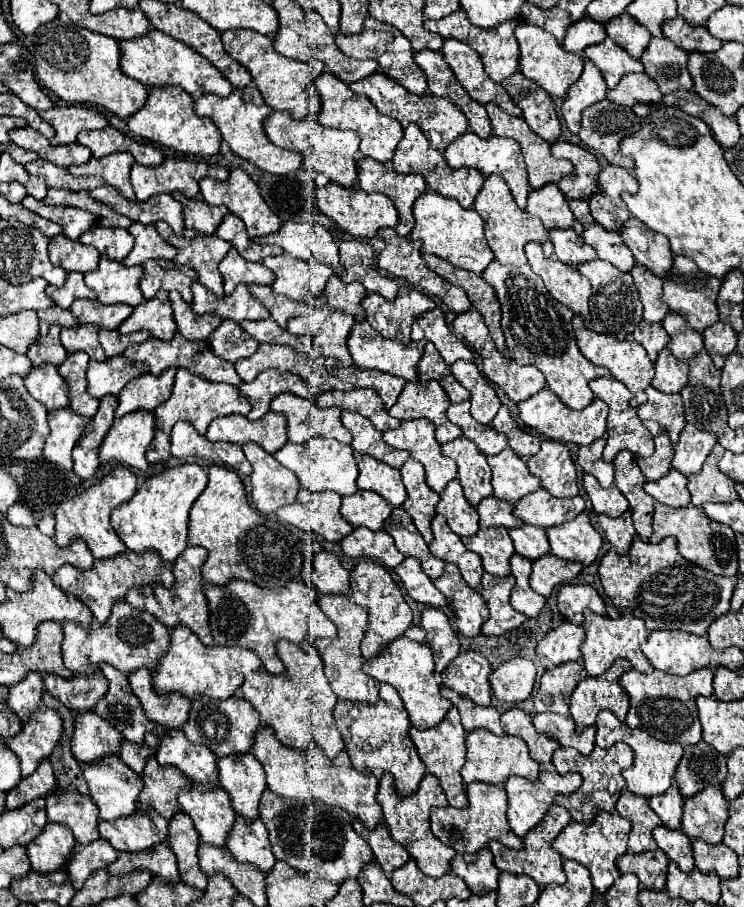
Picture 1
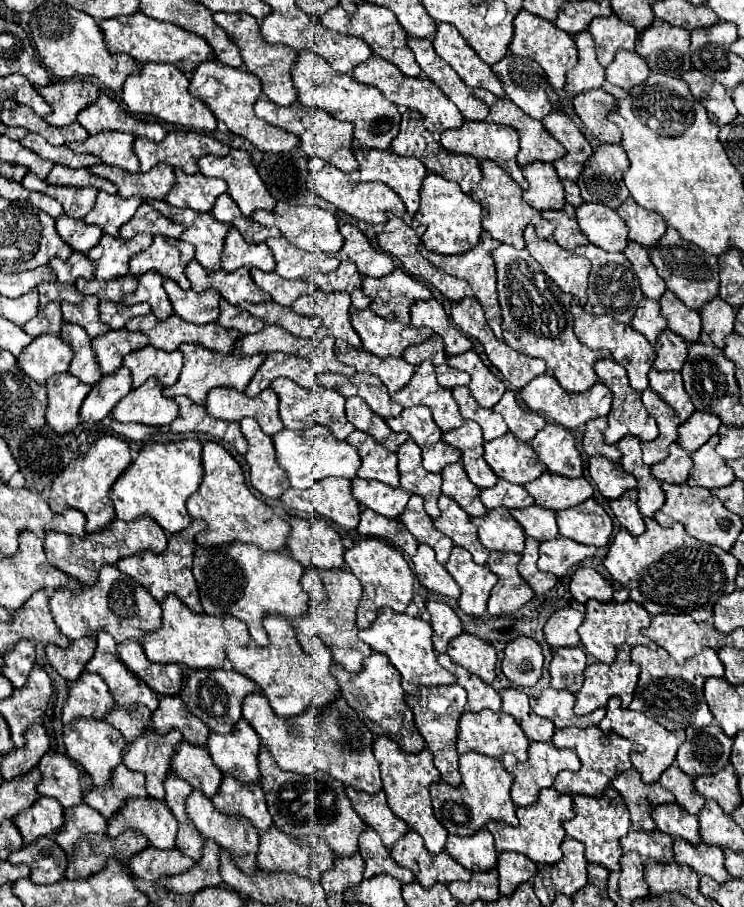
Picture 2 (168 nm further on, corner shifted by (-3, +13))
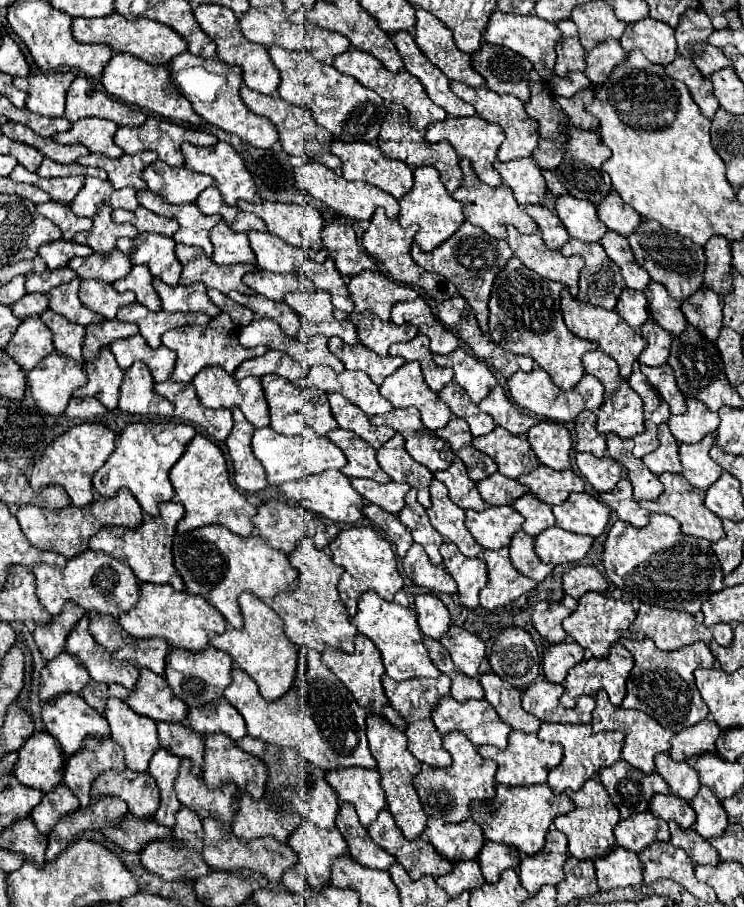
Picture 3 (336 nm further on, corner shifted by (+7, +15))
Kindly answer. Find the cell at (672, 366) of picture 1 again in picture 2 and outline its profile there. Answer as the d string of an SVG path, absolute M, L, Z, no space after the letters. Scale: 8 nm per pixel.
M664 330L656 340L656 360L652 368L664 372L664 370L676 370L680 372L684 366L684 358L688 356L688 344L674 334L672 330Z

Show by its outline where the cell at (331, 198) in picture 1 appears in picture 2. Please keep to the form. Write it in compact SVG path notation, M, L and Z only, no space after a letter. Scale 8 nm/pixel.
M326 164L320 172L310 176L310 186L326 200L332 202L336 208L340 208L342 212L364 220L368 224L386 224L388 220L388 212L396 214L396 216L404 216L406 208L400 202L398 194L394 194L390 190L390 186L384 186L382 182L354 182L350 174L344 174L342 170Z

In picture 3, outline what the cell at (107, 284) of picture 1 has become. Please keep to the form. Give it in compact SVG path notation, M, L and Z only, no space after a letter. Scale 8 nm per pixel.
M100 204L98 216L94 216L92 230L76 234L74 240L90 246L98 254L108 254L116 246L116 240L122 236L134 238L138 236L138 230L132 224L116 224L112 220L112 208L108 204Z

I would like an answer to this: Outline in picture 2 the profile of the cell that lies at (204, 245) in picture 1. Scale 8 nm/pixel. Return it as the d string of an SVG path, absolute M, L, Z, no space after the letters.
M148 200L162 216L166 216L168 220L176 222L176 224L184 224L186 230L180 240L190 242L196 248L196 260L208 268L210 272L220 270L220 254L222 254L222 246L224 246L224 238L230 230L230 224L224 224L220 220L216 220L212 214L202 214L202 212L194 212L194 210L180 210L170 206L168 202L160 202L160 200Z

